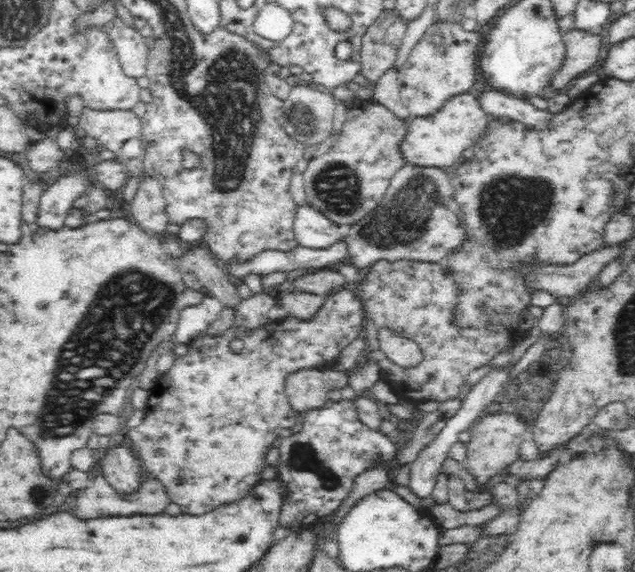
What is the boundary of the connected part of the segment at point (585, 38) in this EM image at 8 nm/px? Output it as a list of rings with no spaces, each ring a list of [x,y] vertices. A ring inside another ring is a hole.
[[[571,28],[562,34],[566,45],[565,61],[550,81],[550,85],[557,91],[598,63],[605,39],[598,30],[589,28]]]

